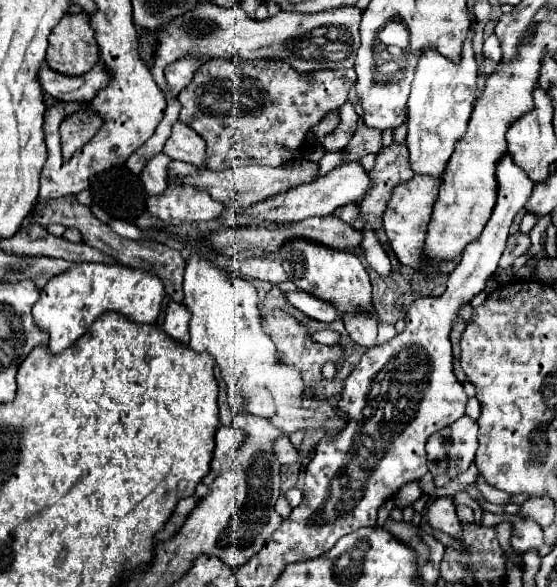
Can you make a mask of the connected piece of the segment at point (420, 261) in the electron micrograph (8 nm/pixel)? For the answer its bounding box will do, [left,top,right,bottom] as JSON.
[383,175,441,279]

